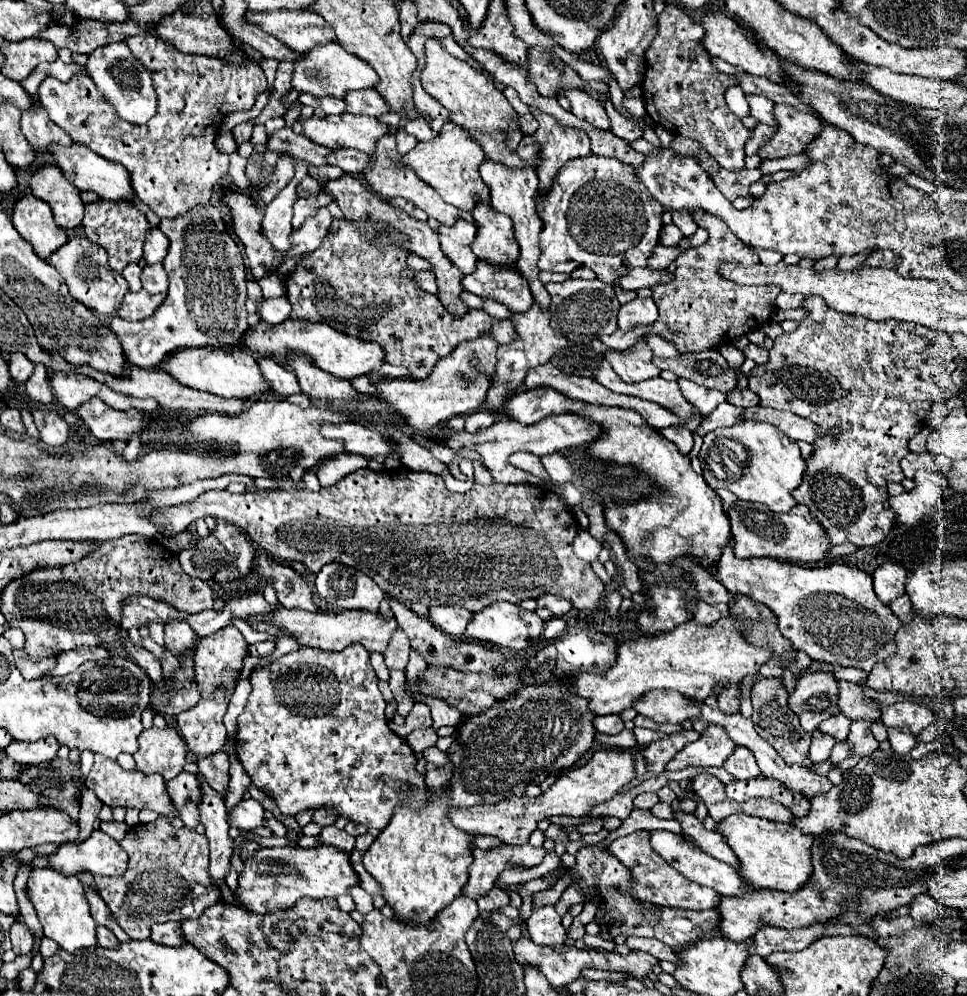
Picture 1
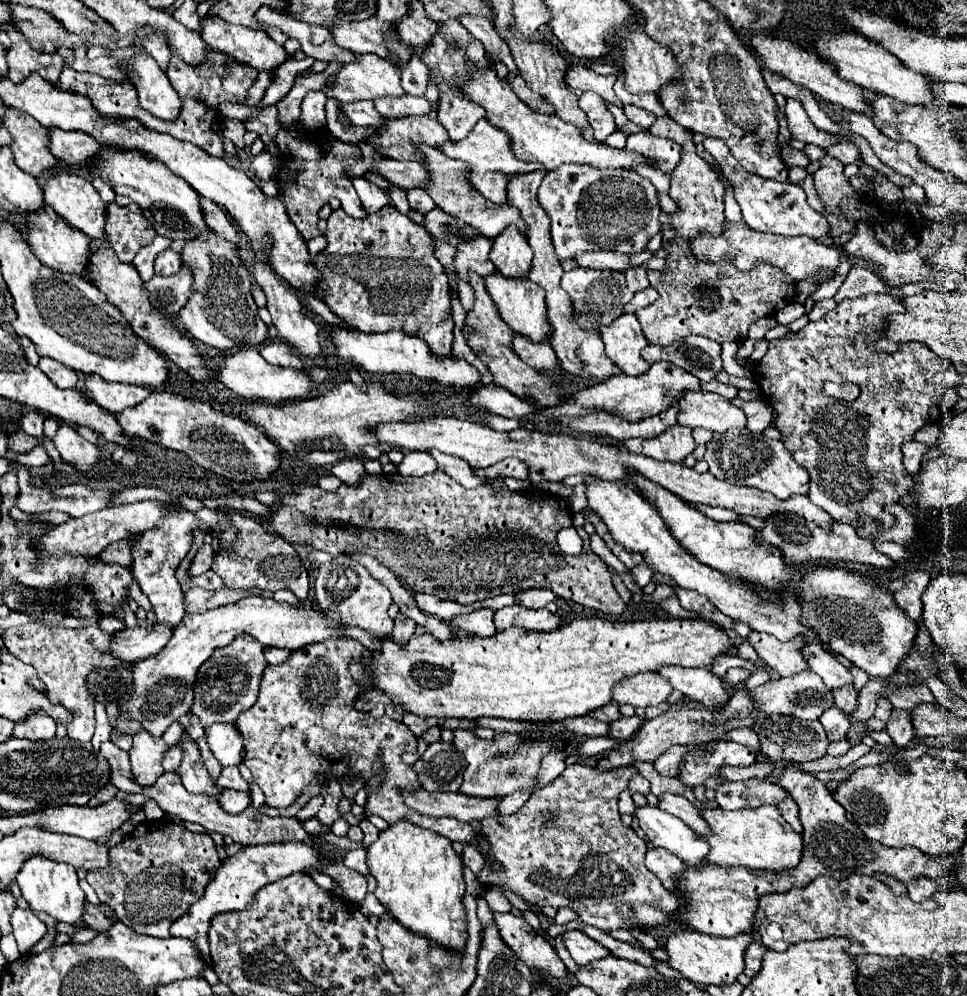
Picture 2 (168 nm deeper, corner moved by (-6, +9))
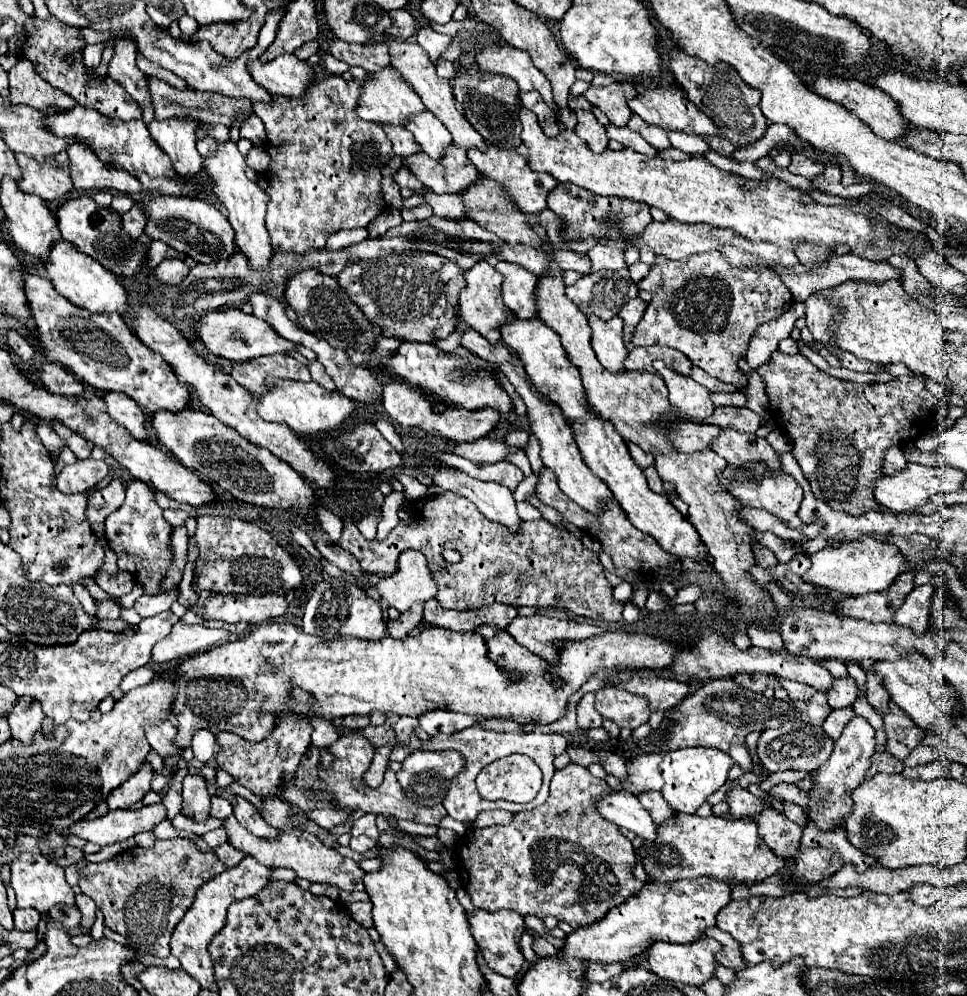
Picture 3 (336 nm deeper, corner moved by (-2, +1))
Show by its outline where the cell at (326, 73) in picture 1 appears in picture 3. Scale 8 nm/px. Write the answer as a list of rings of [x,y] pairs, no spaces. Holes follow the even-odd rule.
[[[383,68],[379,72],[369,72],[365,76],[365,80],[361,82],[361,94],[359,94],[359,102],[357,102],[357,116],[369,122],[389,122],[389,124],[397,124],[401,126],[411,114],[423,112],[423,102],[419,100],[419,96],[415,96],[415,92],[411,92],[411,88],[407,88],[407,84],[403,84],[403,80],[399,80],[399,74],[391,68]]]

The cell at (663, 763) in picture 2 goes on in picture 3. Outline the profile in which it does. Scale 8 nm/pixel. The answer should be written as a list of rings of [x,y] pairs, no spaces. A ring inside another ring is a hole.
[[[639,754],[629,764],[629,780],[621,782],[627,792],[639,794],[645,790],[661,790],[663,778],[659,774],[659,764],[663,756],[661,754]]]

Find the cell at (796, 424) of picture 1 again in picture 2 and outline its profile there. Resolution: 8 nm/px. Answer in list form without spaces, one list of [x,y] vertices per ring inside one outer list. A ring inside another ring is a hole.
[[[765,400],[739,402],[739,408],[745,412],[747,426],[751,432],[763,432],[773,418],[773,408]]]

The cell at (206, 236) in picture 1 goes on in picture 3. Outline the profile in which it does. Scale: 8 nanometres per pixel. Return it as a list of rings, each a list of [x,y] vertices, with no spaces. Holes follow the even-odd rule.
[[[229,306],[205,312],[201,320],[195,324],[195,332],[211,354],[231,362],[247,362],[263,354],[275,354],[275,352],[287,354],[295,350],[295,344],[281,338],[265,320],[259,320],[253,314],[245,314],[243,310],[229,308]]]

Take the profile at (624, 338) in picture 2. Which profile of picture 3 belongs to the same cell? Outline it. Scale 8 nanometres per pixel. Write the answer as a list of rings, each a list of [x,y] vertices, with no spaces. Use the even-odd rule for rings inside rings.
[[[589,316],[589,326],[593,330],[591,344],[599,362],[609,372],[623,372],[623,360],[629,354],[629,348],[623,342],[623,320],[619,316],[613,316],[611,320],[603,322],[599,318]]]

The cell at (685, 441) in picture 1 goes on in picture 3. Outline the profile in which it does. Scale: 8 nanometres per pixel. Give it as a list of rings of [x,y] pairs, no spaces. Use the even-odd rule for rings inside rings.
[[[627,442],[627,448],[629,448],[629,454],[631,454],[631,458],[637,462],[639,468],[647,468],[647,466],[653,466],[653,464],[655,464],[653,454],[651,454],[651,452],[645,452],[639,444]]]

